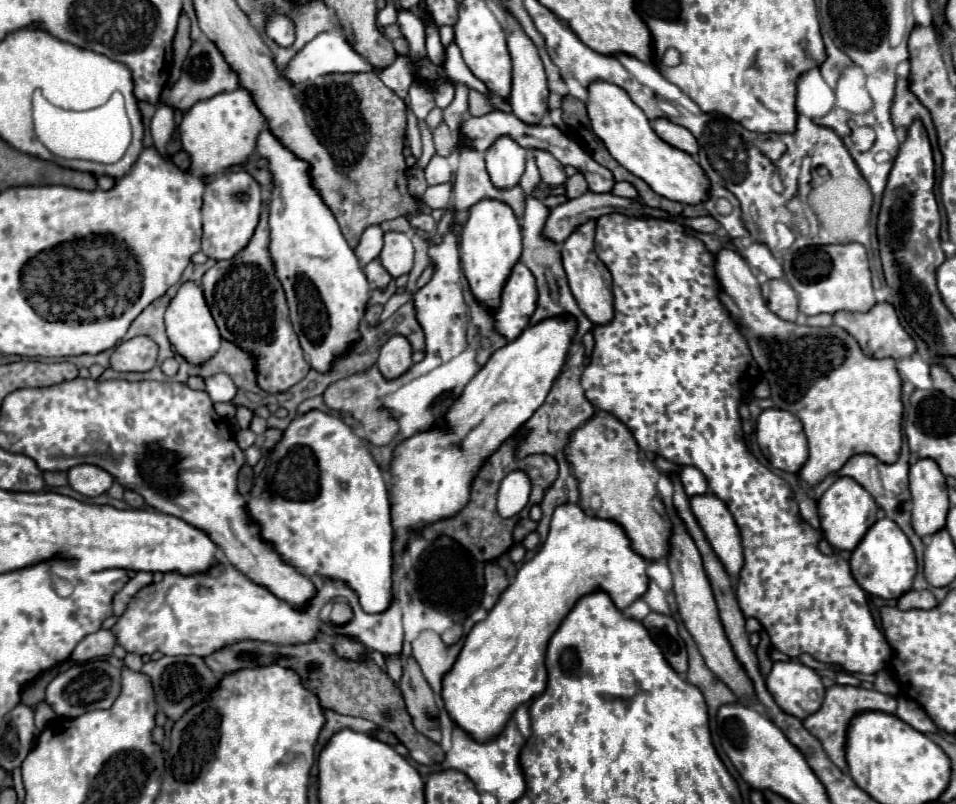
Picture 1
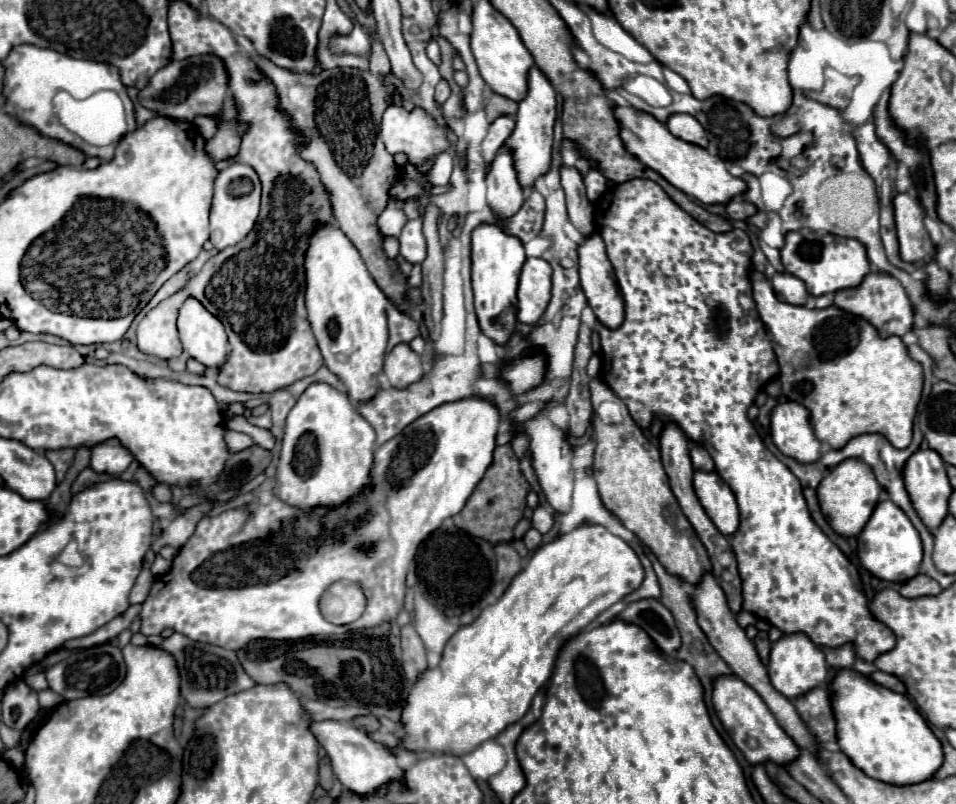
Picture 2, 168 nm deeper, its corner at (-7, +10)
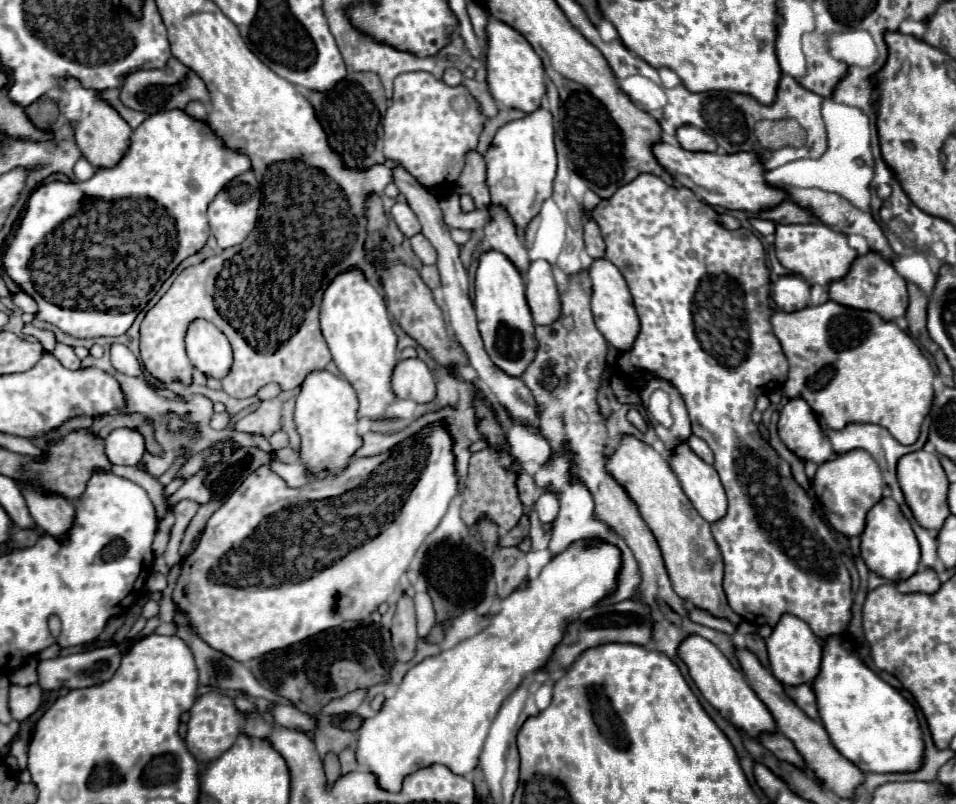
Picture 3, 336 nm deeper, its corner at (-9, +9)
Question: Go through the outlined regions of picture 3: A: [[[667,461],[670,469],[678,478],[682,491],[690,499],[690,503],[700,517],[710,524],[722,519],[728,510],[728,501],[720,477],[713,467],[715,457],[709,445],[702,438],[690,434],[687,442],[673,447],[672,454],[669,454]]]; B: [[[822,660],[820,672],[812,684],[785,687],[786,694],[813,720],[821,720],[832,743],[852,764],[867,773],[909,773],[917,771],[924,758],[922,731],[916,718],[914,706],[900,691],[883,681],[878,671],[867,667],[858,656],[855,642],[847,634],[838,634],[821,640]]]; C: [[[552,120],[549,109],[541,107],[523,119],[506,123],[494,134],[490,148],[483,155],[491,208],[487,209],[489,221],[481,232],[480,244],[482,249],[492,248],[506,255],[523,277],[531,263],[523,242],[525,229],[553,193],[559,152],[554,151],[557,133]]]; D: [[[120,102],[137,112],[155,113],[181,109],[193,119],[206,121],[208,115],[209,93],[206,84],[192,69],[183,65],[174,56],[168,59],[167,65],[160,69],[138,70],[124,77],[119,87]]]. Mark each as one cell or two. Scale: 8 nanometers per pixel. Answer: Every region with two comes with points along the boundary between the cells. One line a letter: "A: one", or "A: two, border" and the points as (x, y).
A: two, border (687, 442), (686, 444), (693, 452), (712, 465)
B: two, border (811, 684), (811, 691), (815, 697), (819, 719)
C: two, border (491, 206), (500, 205), (510, 217), (515, 230), (522, 237)
D: two, border (207, 105), (199, 100), (190, 100), (184, 109)

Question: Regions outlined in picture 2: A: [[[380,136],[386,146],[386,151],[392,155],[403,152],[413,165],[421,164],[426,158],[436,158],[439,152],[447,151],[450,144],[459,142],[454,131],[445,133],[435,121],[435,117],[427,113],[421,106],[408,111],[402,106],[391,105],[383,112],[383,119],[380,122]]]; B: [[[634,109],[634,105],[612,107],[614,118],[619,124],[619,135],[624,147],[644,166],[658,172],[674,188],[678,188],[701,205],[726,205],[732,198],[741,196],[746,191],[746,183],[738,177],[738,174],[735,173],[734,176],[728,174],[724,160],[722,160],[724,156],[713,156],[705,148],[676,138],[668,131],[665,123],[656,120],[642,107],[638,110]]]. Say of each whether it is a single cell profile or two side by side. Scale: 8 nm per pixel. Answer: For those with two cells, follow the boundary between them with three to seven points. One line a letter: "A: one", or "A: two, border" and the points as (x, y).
A: one
B: one

